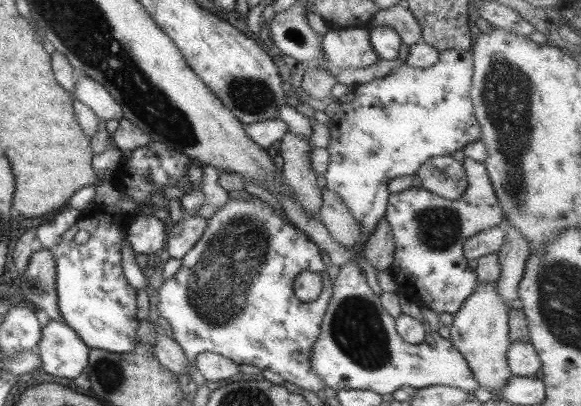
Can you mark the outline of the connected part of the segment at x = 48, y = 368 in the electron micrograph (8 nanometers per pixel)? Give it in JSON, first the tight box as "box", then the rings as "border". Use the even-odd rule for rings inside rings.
{"box":[37,321,90,380],"border":[[[49,321],[42,329],[37,346],[42,367],[47,374],[73,380],[88,365],[90,347],[63,321]]]}

